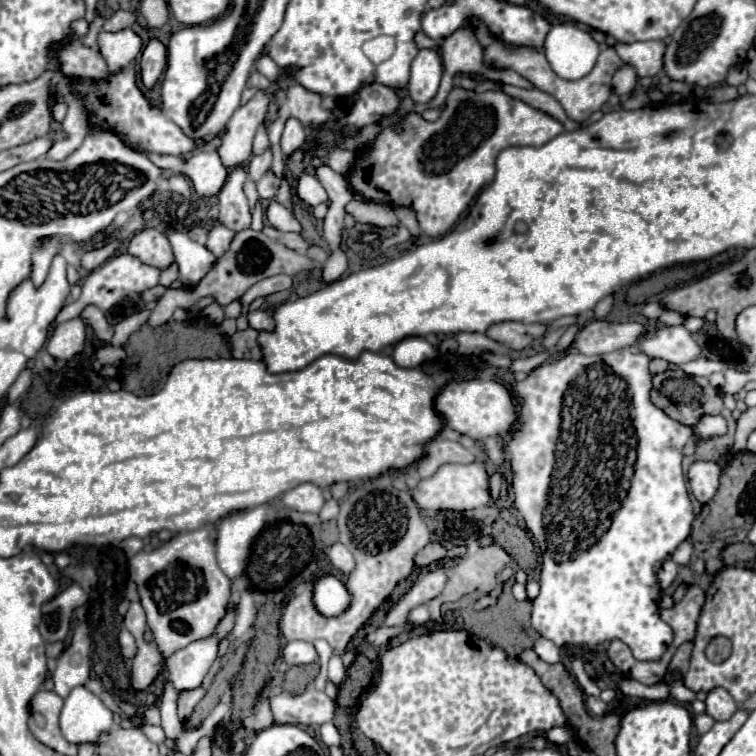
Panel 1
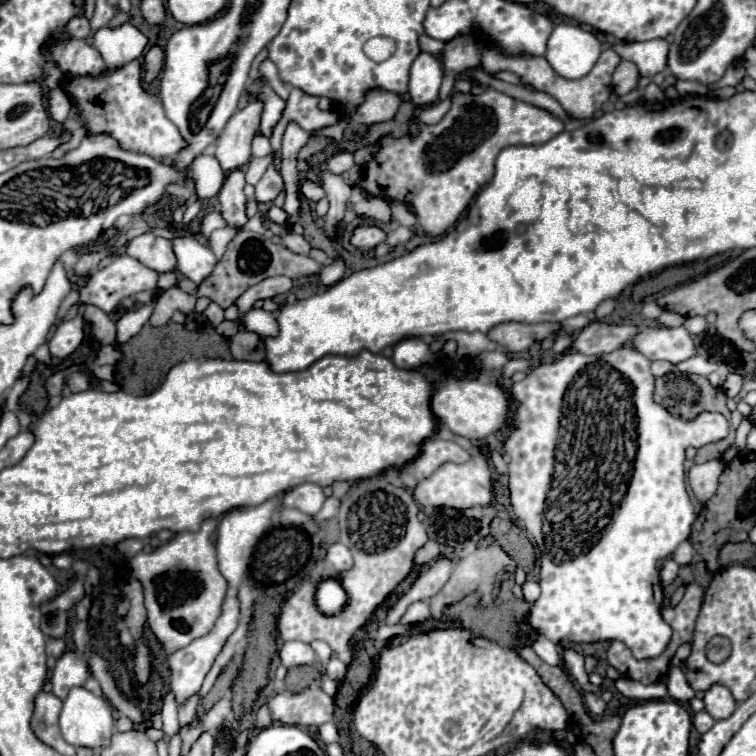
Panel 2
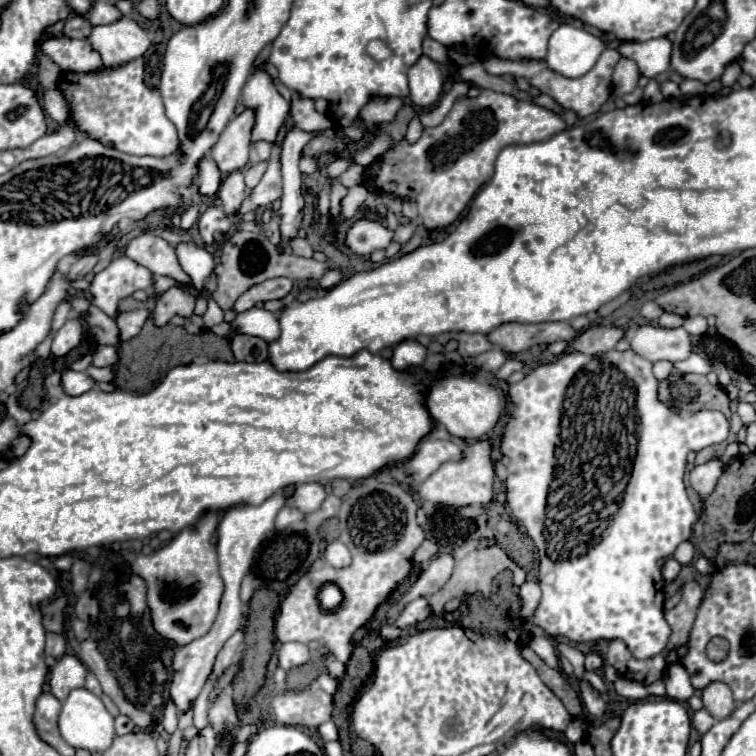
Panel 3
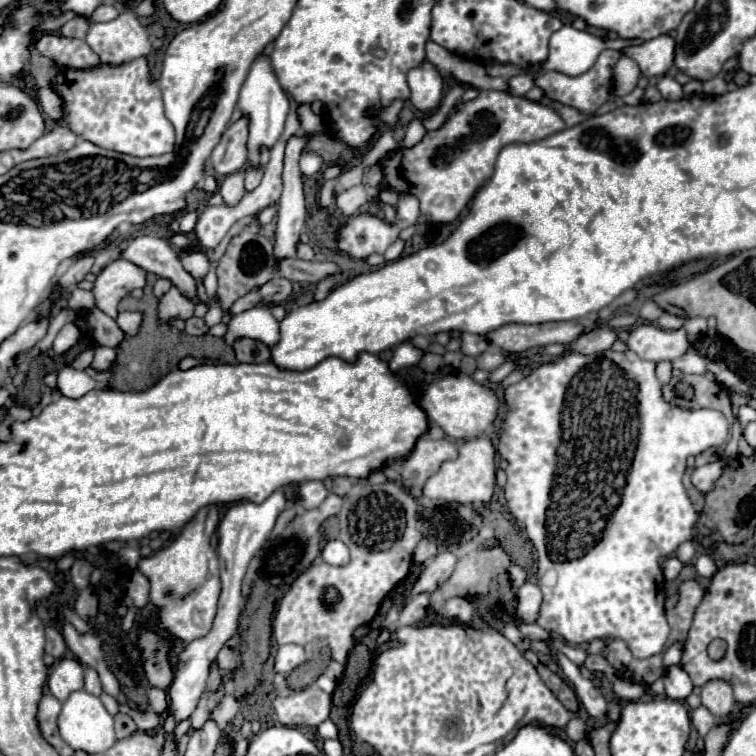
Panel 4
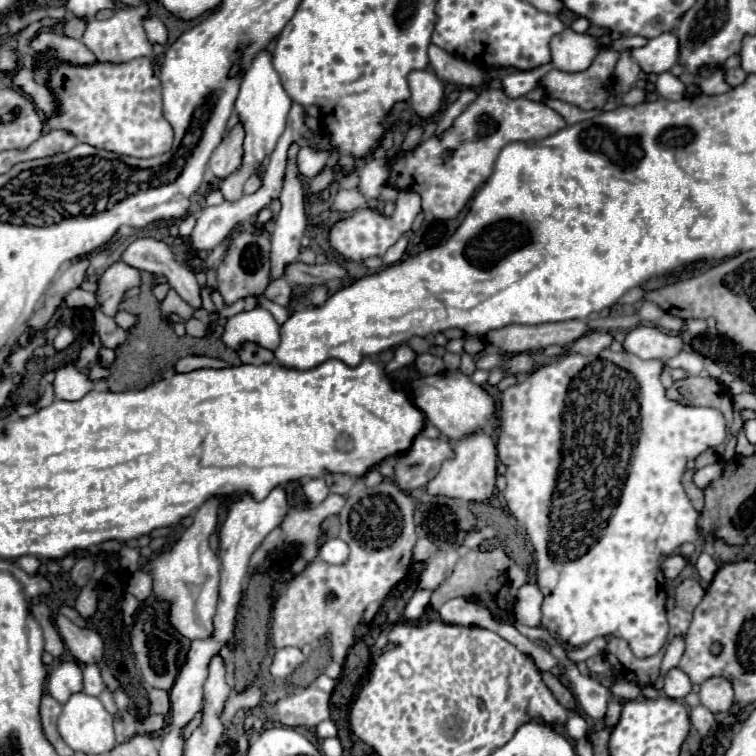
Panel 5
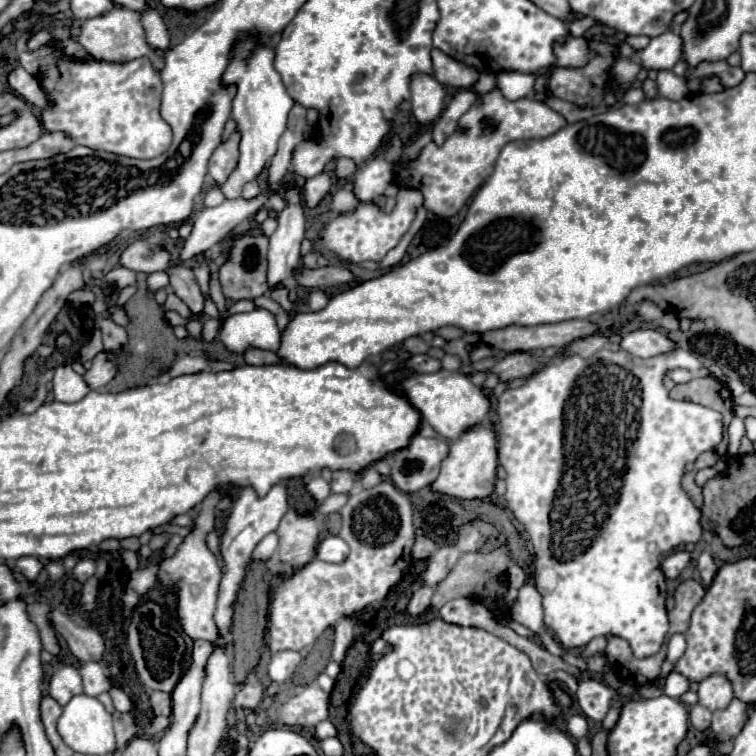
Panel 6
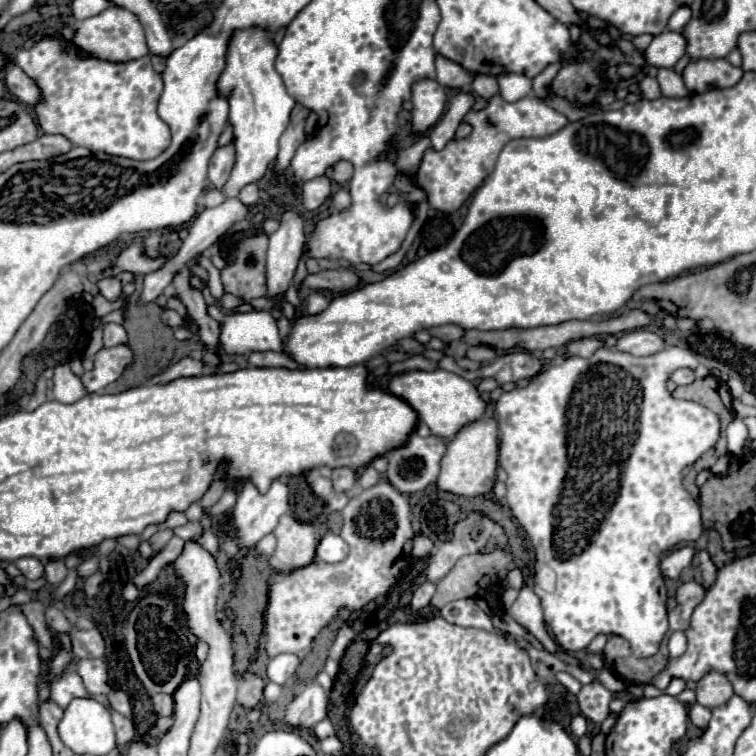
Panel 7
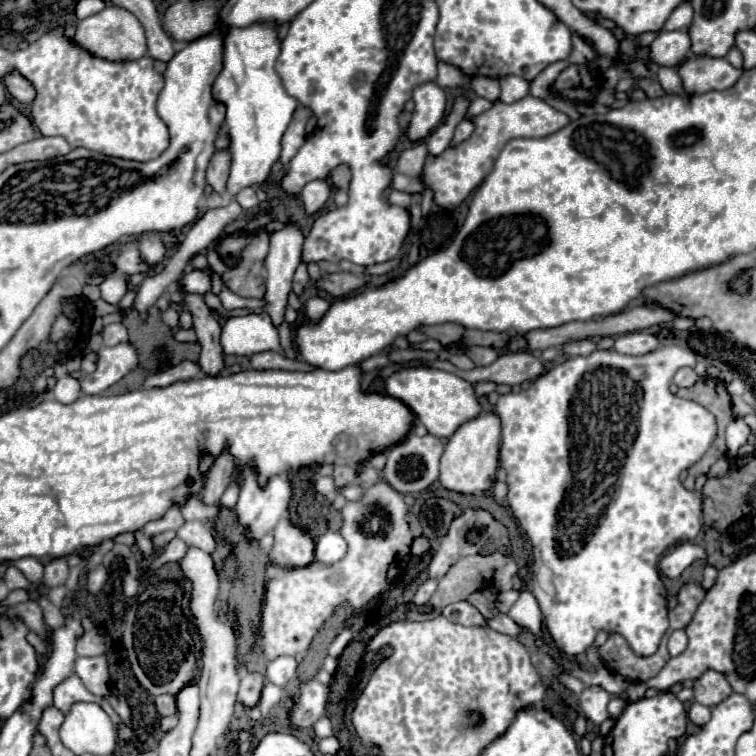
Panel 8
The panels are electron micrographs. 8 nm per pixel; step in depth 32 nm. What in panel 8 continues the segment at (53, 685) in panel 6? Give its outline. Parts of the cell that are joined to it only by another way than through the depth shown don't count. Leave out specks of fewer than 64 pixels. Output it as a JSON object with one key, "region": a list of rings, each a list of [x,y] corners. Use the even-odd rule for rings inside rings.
{"region":[[[76,674],[68,676],[68,680],[62,680],[54,688],[54,706],[60,708],[62,712],[68,712],[68,708],[74,702],[94,702],[94,700],[98,700],[98,698],[84,688],[82,680]]]}

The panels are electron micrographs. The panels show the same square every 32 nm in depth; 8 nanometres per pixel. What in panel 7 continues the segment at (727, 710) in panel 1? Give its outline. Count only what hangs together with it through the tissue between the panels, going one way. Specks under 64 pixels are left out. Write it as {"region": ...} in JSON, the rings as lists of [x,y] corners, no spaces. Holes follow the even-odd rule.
{"region":[[[710,672],[698,682],[696,696],[698,696],[698,704],[714,710],[724,706],[734,696],[734,690],[724,674]]]}

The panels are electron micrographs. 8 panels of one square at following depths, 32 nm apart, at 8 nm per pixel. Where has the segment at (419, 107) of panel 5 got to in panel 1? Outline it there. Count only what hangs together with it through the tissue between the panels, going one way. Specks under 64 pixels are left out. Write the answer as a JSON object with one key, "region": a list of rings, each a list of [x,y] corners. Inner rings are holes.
{"region":[[[422,48],[412,62],[408,80],[408,94],[416,104],[428,102],[436,96],[442,78],[442,58],[436,48]]]}

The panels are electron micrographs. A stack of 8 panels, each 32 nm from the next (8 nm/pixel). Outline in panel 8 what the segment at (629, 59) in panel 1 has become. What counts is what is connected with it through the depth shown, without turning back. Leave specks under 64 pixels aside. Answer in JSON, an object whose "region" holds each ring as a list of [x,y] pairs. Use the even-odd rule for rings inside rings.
{"region":[[[686,30],[660,32],[650,44],[648,58],[658,66],[676,66],[690,50],[690,38]]]}

